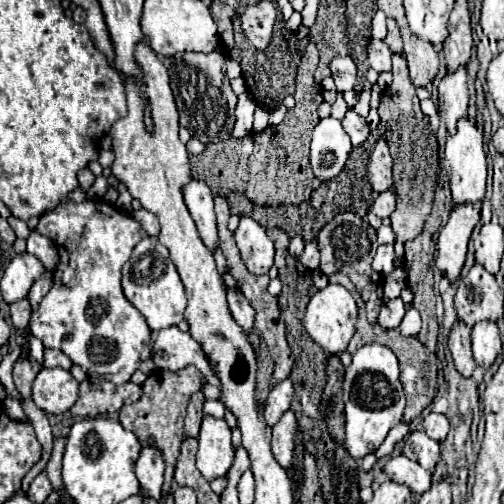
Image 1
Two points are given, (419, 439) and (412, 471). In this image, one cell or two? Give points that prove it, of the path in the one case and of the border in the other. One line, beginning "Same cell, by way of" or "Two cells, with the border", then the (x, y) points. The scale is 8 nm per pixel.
Two cells, with the border (402, 454), (410, 458), (410, 460), (415, 460), (422, 468), (432, 473)

